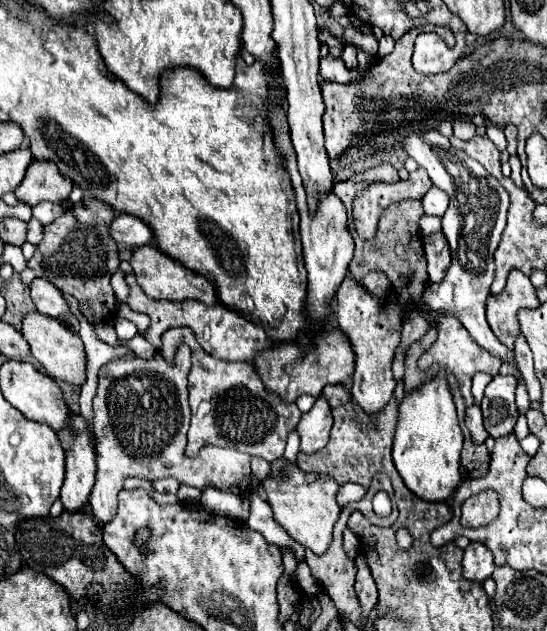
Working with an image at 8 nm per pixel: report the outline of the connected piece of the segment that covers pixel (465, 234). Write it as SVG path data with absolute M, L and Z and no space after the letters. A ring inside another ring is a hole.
M404 130L402 134L404 152L422 166L434 186L444 190L450 196L450 206L442 218L442 232L452 250L452 264L440 284L428 284L422 292L422 304L416 306L420 310L448 310L464 324L470 336L488 352L510 360L514 354L498 338L492 334L486 322L486 298L490 294L490 284L494 278L494 250L500 242L500 234L506 226L506 214L510 206L510 196L502 188L502 184L490 176L478 160L470 158L466 152L454 148L448 138L438 134L436 130Z

